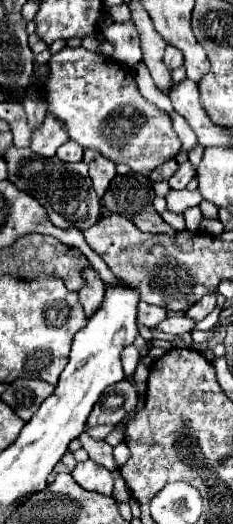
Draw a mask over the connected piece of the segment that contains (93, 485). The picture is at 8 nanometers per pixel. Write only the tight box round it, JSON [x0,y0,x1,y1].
[71,459,113,495]

